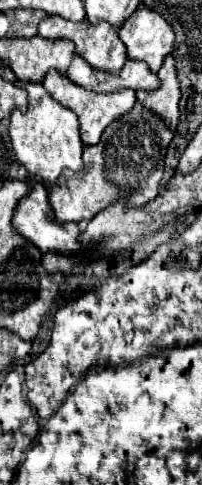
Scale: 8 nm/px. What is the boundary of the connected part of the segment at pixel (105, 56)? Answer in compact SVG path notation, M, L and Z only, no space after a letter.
M50 16L48 20L40 22L38 36L46 40L68 40L76 46L76 54L84 58L96 72L108 72L116 74L124 66L124 44L120 44L120 38L116 36L116 30L108 28L108 24L84 24L82 22L68 22L60 16Z

